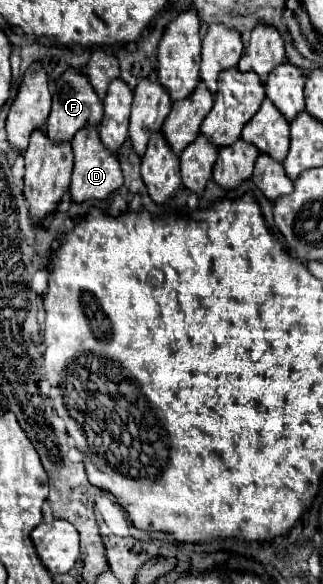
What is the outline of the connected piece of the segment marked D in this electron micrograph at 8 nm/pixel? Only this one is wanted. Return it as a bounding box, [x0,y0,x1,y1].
[70,127,122,203]

